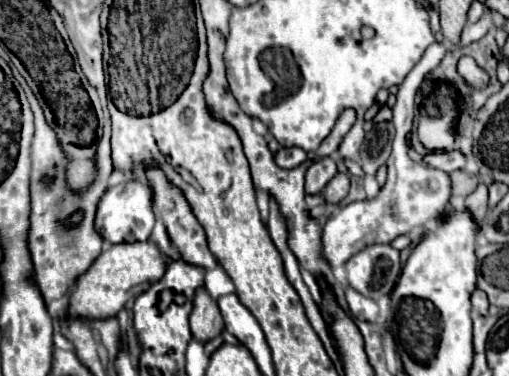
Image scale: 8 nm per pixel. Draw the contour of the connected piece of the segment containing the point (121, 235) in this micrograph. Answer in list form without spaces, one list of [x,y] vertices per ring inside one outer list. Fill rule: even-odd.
[[[128,181],[124,185],[116,185],[110,187],[100,205],[98,205],[98,213],[96,213],[96,231],[112,243],[134,243],[134,241],[146,241],[152,233],[152,227],[156,223],[154,211],[152,211],[152,199],[154,199],[154,191],[148,183],[140,183],[140,181]]]

